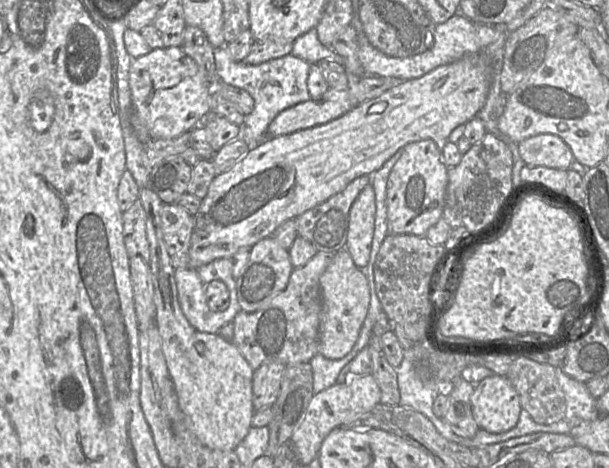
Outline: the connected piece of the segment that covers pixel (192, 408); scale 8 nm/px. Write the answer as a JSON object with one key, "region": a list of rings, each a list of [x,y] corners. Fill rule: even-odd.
{"region":[[[148,186],[140,190],[139,200],[152,218],[147,225],[150,243],[147,264],[153,283],[155,324],[180,407],[190,418],[191,430],[206,446],[224,451],[235,450],[252,427],[255,412],[254,370],[232,341],[218,333],[200,332],[189,323],[179,304],[175,270],[170,264],[161,235],[156,231],[157,219],[165,204]]]}

